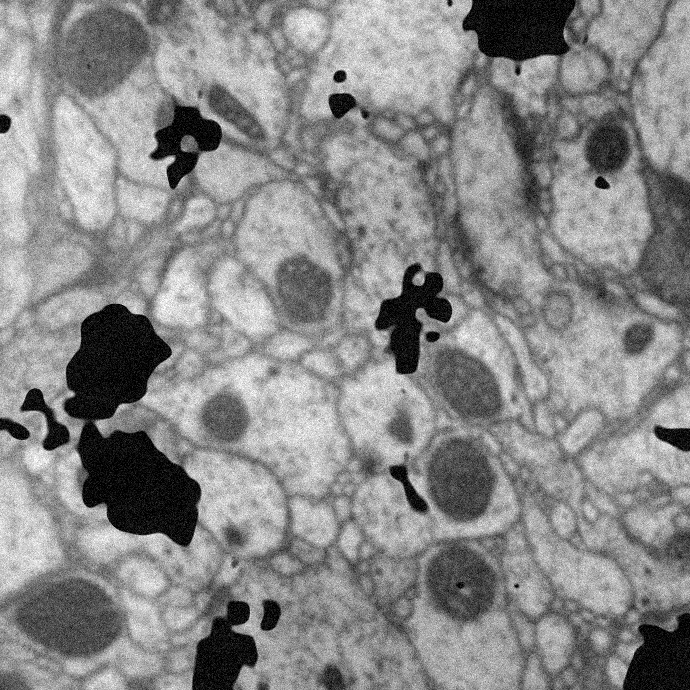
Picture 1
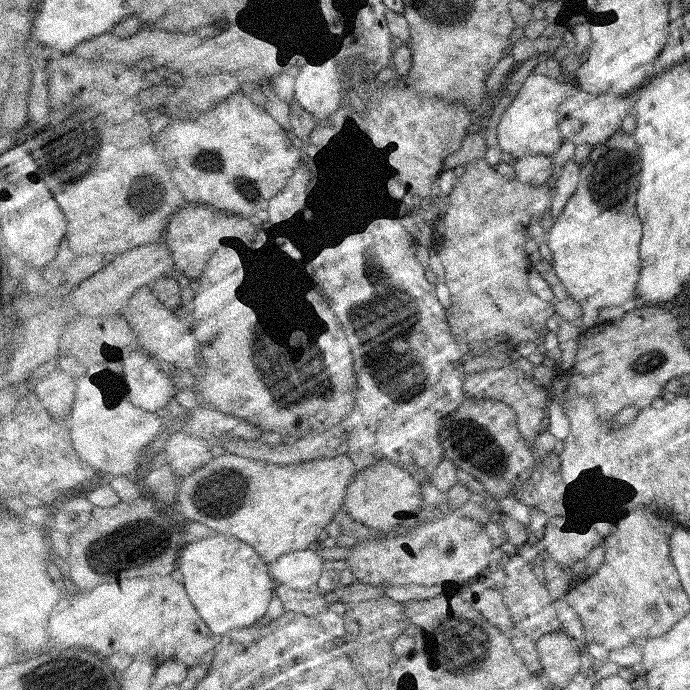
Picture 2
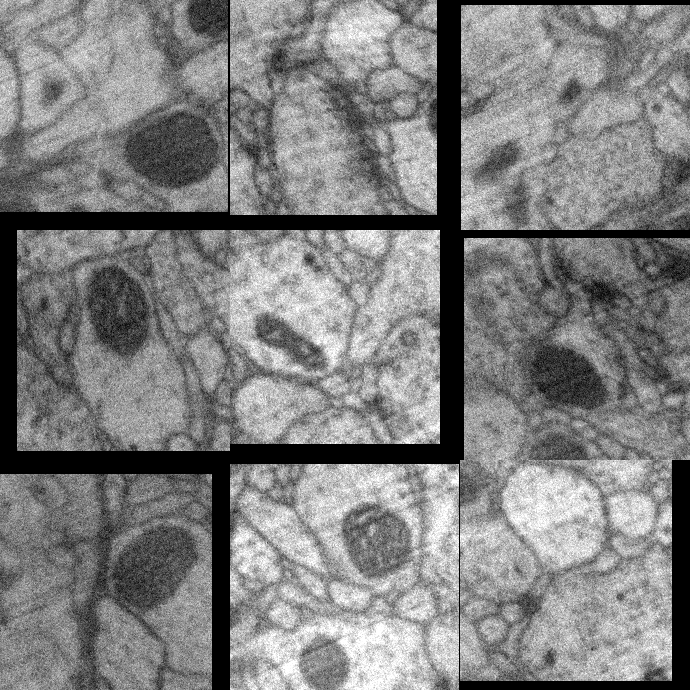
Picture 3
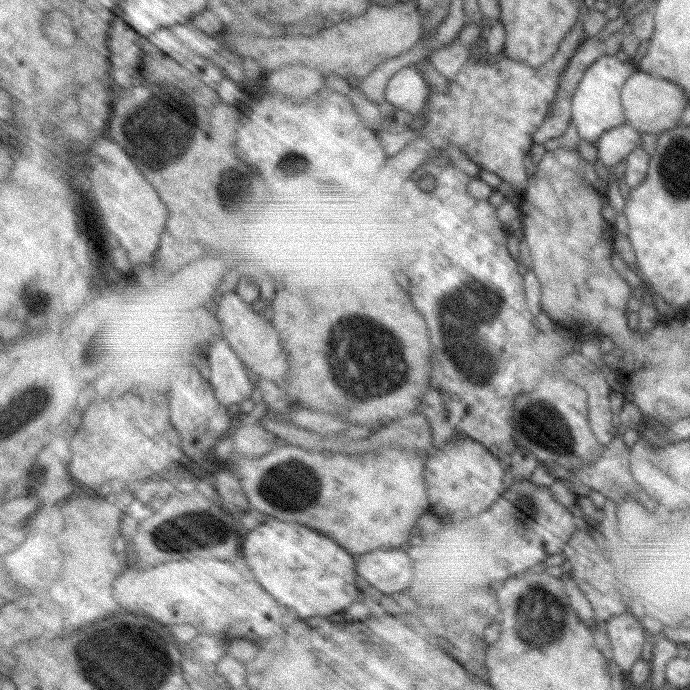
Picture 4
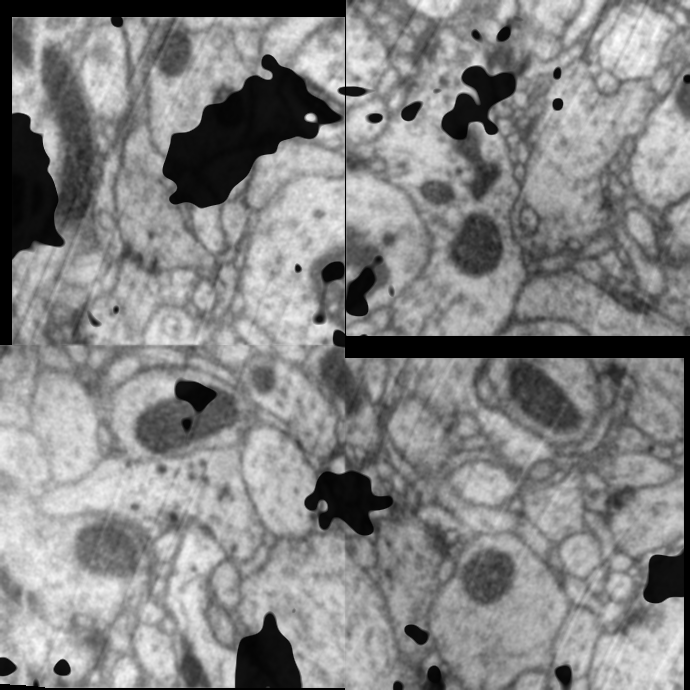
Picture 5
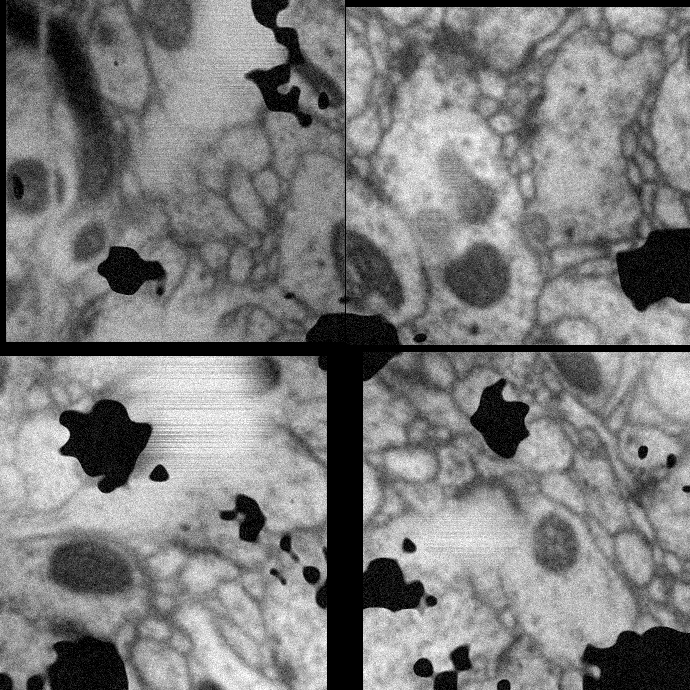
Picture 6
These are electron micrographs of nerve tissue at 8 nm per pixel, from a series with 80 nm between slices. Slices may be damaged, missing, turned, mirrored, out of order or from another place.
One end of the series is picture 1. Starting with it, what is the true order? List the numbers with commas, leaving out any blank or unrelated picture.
1, 3, 4, 2, 6, 5

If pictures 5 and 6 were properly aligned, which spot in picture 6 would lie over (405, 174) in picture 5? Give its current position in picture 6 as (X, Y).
(401, 201)

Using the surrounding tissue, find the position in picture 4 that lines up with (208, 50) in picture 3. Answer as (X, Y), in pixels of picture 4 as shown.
(168, 570)

